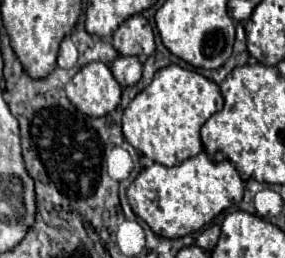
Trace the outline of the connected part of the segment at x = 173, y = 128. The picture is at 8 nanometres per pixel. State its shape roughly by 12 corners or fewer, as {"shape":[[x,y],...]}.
{"shape":[[169,64],[125,108],[125,140],[163,166],[203,150],[219,86]]}

